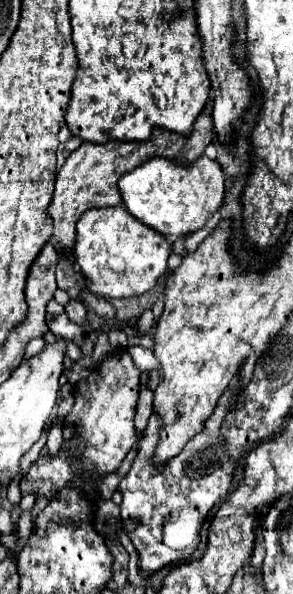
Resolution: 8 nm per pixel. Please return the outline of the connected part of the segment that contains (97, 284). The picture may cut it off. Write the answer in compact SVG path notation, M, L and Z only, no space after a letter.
M126 206L94 208L78 220L74 244L76 264L90 282L90 290L104 298L128 298L150 290L166 272L172 244L160 232L134 218Z

